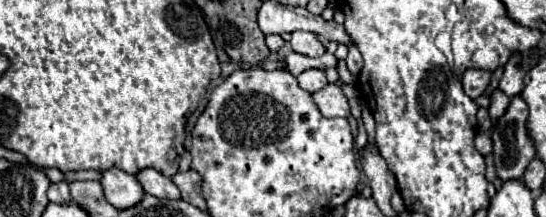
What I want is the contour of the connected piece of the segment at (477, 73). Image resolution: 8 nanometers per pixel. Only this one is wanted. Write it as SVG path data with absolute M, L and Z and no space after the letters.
M466 70L464 78L462 78L464 92L470 98L478 98L486 92L486 88L490 86L490 80L492 80L492 72L488 72L488 70Z

